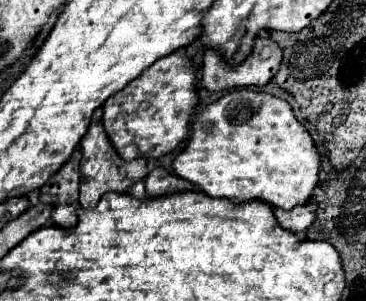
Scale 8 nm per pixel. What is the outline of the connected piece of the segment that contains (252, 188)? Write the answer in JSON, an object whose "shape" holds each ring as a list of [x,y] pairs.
{"shape":[[[240,88],[224,94],[220,100],[206,106],[200,114],[194,116],[192,136],[186,148],[174,160],[174,172],[200,186],[200,190],[212,198],[236,198],[240,202],[250,198],[262,198],[264,202],[292,210],[294,206],[304,206],[314,188],[318,186],[320,176],[320,152],[310,136],[310,132],[296,120],[290,104],[274,94],[256,92],[250,88]]]}

